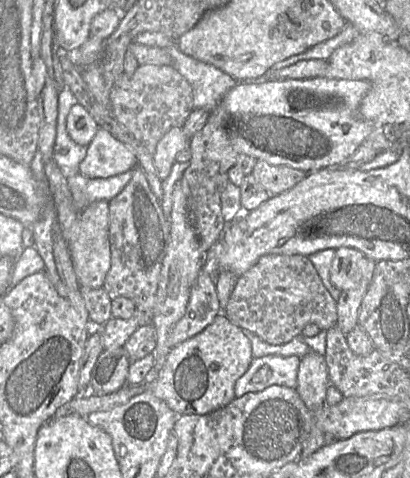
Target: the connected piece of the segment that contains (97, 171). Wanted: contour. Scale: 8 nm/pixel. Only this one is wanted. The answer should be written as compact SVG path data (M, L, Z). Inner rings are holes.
M98 127L79 171L88 178L108 178L133 170L137 165L137 158L127 145Z

